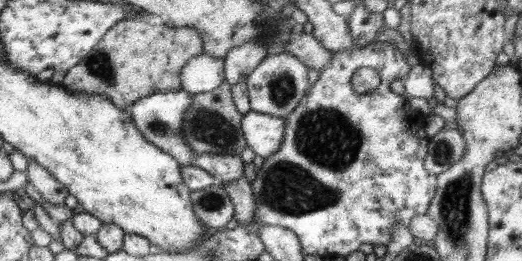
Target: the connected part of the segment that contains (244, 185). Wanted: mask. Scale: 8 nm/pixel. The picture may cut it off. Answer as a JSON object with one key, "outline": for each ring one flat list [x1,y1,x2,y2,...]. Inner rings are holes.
{"outline":[[243,174,243,177,235,181,218,182,219,186,228,192,231,203,234,205,234,217,239,224,253,225,255,204,251,183]]}

